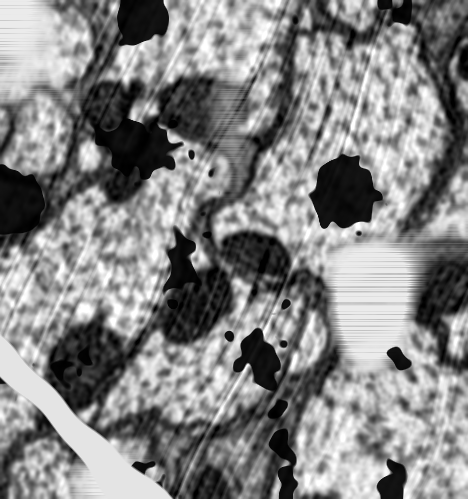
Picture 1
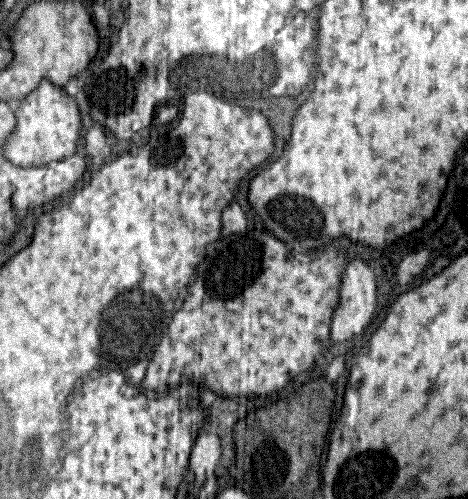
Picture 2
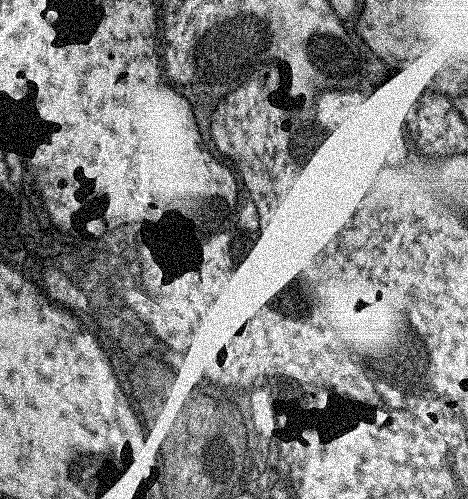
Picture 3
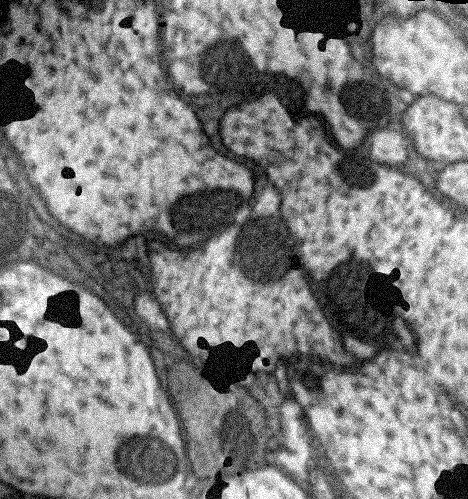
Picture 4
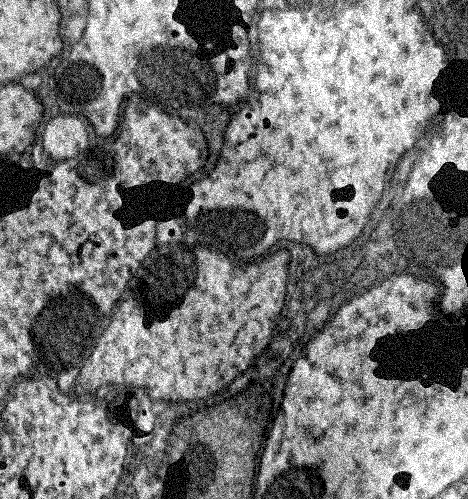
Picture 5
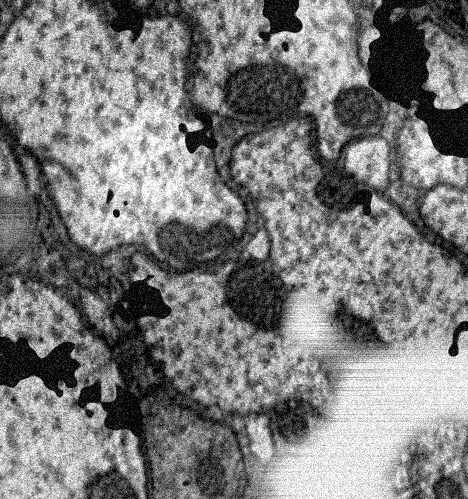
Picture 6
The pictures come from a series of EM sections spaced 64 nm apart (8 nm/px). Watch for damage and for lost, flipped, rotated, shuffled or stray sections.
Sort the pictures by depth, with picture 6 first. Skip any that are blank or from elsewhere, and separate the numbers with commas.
6, 3, 5, 4, 1, 2

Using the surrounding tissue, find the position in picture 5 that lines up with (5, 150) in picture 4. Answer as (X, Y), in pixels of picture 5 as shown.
(412, 159)

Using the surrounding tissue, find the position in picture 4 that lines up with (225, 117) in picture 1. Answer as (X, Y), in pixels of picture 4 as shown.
(218, 78)

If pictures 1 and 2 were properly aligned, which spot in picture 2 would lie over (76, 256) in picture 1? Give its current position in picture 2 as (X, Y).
(116, 219)

